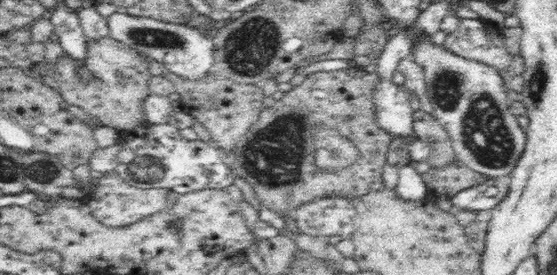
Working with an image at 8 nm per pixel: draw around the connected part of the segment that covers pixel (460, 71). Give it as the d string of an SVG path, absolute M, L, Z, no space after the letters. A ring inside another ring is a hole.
M429 35L419 37L411 51L410 59L423 68L427 97L435 110L434 119L446 130L456 159L473 171L490 178L508 178L523 155L527 137L525 130L517 122L518 117L511 114L510 105L507 103L508 92L500 72L493 65L464 59L463 56L451 53L444 45L438 46L431 42Z

